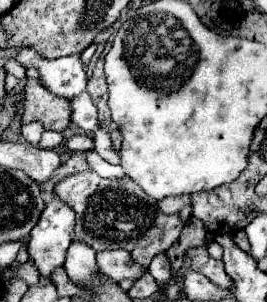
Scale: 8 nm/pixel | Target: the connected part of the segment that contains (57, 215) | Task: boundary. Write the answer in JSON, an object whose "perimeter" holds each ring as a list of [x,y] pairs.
{"perimeter":[[[54,194],[54,200],[46,204],[38,224],[32,228],[28,242],[28,254],[44,278],[50,278],[52,272],[64,264],[66,250],[72,244],[72,240],[74,240],[74,210]]]}

